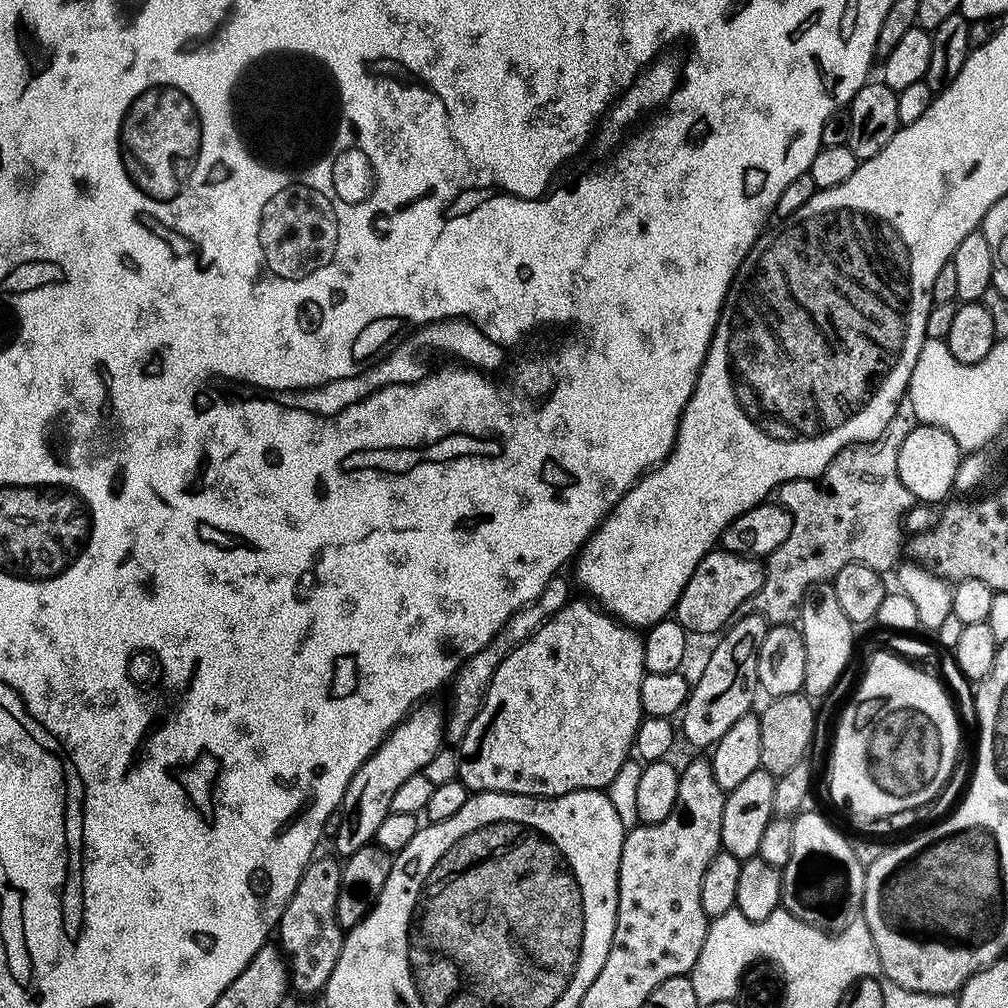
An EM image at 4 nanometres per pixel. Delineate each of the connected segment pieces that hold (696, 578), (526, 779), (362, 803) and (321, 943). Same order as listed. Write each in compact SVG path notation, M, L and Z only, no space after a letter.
M713 550L706 553L702 562L698 562L694 574L690 574L690 582L686 582L686 586L678 598L674 609L674 619L692 634L716 631L719 633L733 619L735 611L749 603L758 594L763 586L764 572L765 565L759 559L750 556L739 556L737 552L725 552L723 550Z
M587 599L575 600L563 605L557 611L560 612L557 616L549 615L536 629L536 633L529 640L523 640L498 666L477 716L470 722L464 739L458 745L458 779L468 787L469 793L507 792L514 796L551 798L583 788L604 790L614 782L614 774L618 774L618 770L622 770L622 766L630 758L636 743L636 731L642 719L640 687L642 678L646 675L644 641L631 627L625 626L621 621L609 616L607 612L593 606Z
M421 702L415 705L399 724L395 724L391 732L362 762L362 766L358 766L358 770L350 778L350 782L344 791L344 796L340 799L338 809L340 825L338 826L338 834L334 838L337 852L335 855L337 857L347 858L353 856L359 848L364 848L367 844L375 841L378 834L378 826L382 826L382 818L386 818L389 812L392 811L392 799L394 798L394 793L398 790L398 786L402 786L402 782L406 782L406 778L423 772L424 767L440 753L440 749L446 740L446 712L443 707L440 709L438 705L428 703L432 702Z
M320 858L313 859L304 868L303 876L299 880L290 902L280 915L277 930L279 929L279 947L282 949L283 955L288 959L289 973L291 974L290 984L293 991L298 991L302 994L316 993L317 995L323 991L330 974L333 973L334 966L337 965L338 954L341 953L343 944L344 930L336 918L338 890L341 884L341 868L336 871L336 880L328 880L328 876L324 876L324 880L320 880L320 876L316 876L316 868L320 868Z

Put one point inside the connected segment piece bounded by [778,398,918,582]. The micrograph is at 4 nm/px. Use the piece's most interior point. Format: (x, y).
(859, 498)

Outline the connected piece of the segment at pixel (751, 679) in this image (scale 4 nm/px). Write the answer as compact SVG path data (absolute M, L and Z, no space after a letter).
M759 614L744 615L740 620L733 619L719 637L721 640L717 642L716 649L709 654L708 661L704 664L704 673L694 680L688 703L682 709L682 736L694 747L715 745L716 741L722 738L722 734L726 734L726 730L730 730L730 726L738 722L738 718L753 711L752 703L756 700L756 692L758 693L758 650L769 627L768 621Z

